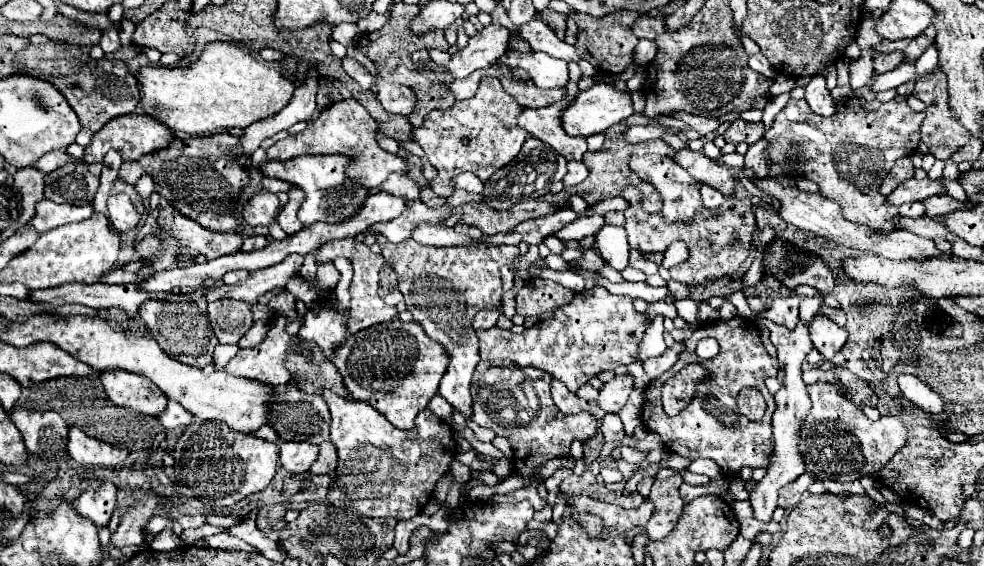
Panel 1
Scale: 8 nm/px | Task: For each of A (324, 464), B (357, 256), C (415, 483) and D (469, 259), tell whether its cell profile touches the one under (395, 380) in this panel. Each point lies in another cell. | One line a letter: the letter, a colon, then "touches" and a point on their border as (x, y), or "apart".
A: apart
B: touches (372, 325)
C: touches (388, 419)
D: touches (437, 343)

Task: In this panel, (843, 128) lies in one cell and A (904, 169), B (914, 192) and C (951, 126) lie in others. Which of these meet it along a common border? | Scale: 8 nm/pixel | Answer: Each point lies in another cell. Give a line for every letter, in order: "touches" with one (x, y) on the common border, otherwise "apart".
A: touches (888, 173)
B: touches (892, 203)
C: touches (920, 125)

